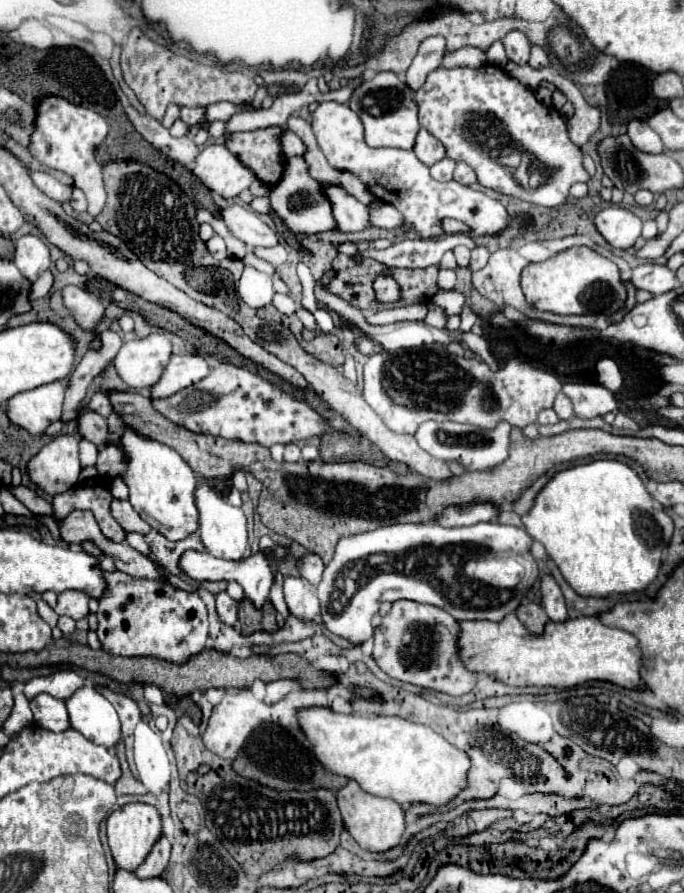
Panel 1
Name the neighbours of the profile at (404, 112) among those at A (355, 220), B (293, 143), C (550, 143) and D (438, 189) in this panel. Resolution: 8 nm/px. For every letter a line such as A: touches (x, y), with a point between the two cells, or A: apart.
A: apart
B: apart
C: touches (417, 108)
D: touches (363, 134)

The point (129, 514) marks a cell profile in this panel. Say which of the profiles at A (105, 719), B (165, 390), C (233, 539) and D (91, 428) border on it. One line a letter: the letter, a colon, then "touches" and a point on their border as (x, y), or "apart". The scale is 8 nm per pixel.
A: apart
B: apart
C: apart
D: apart

